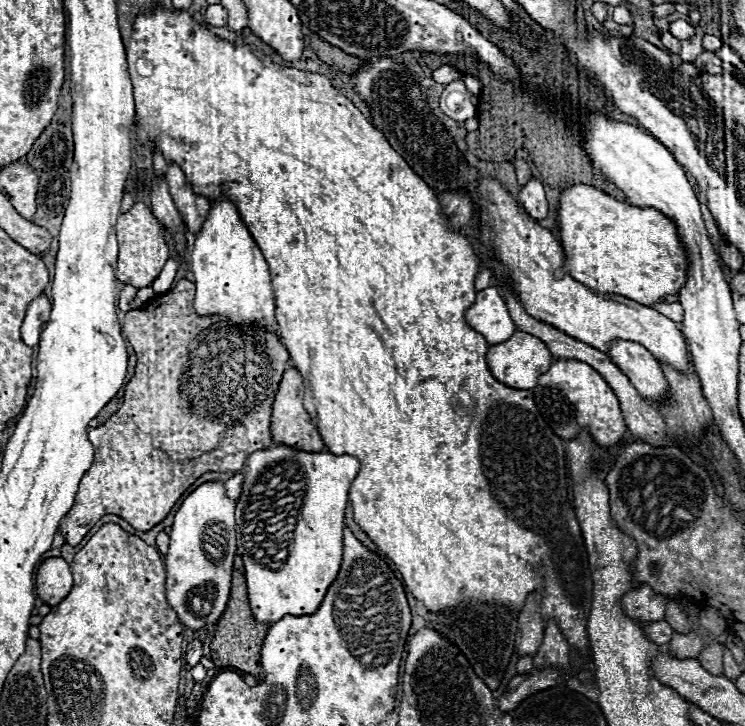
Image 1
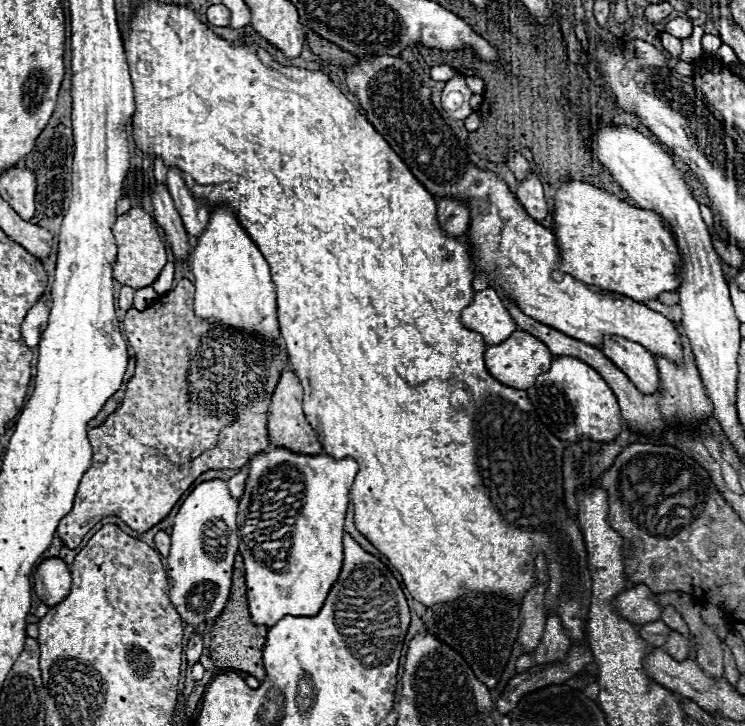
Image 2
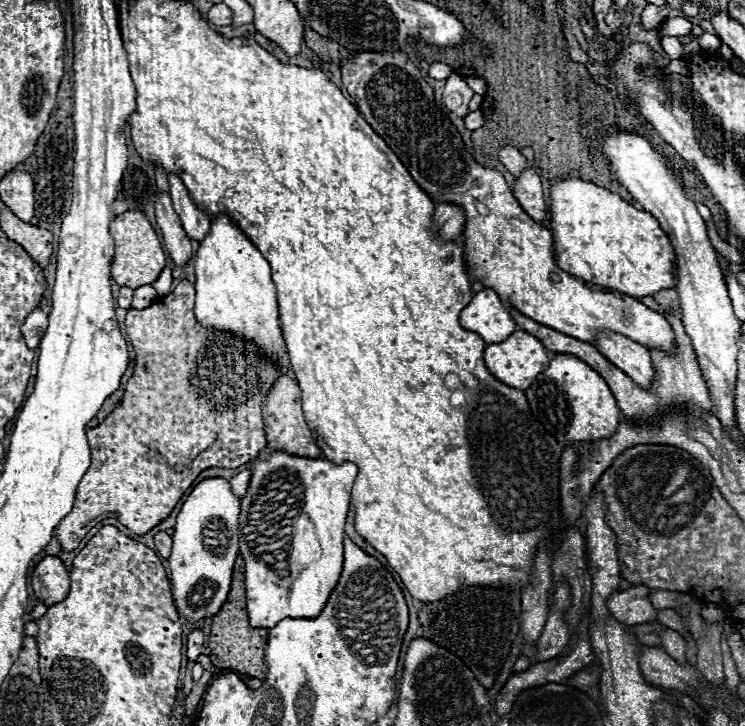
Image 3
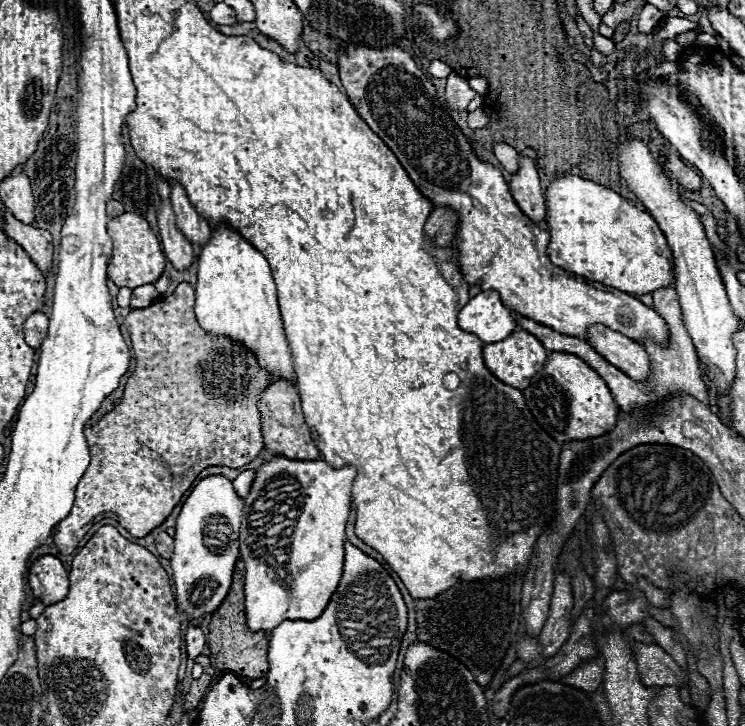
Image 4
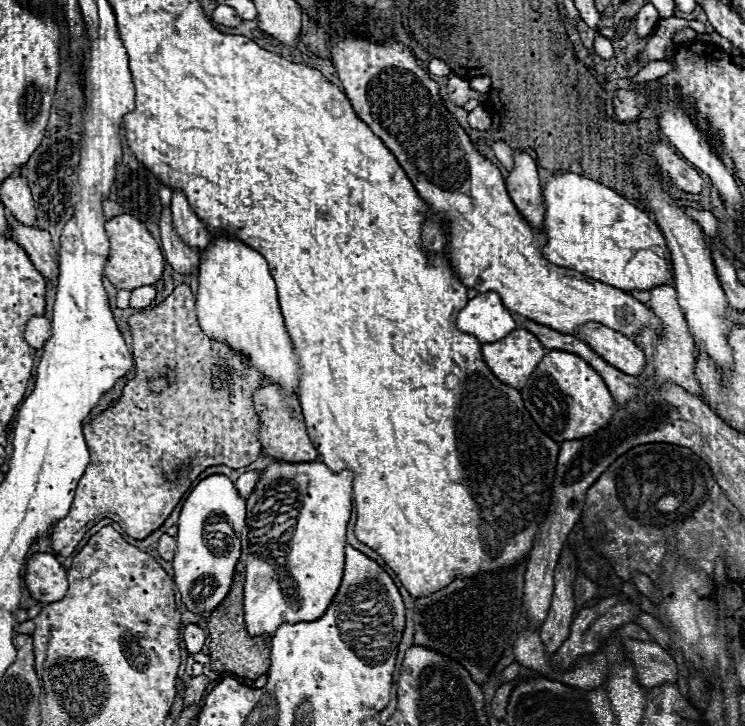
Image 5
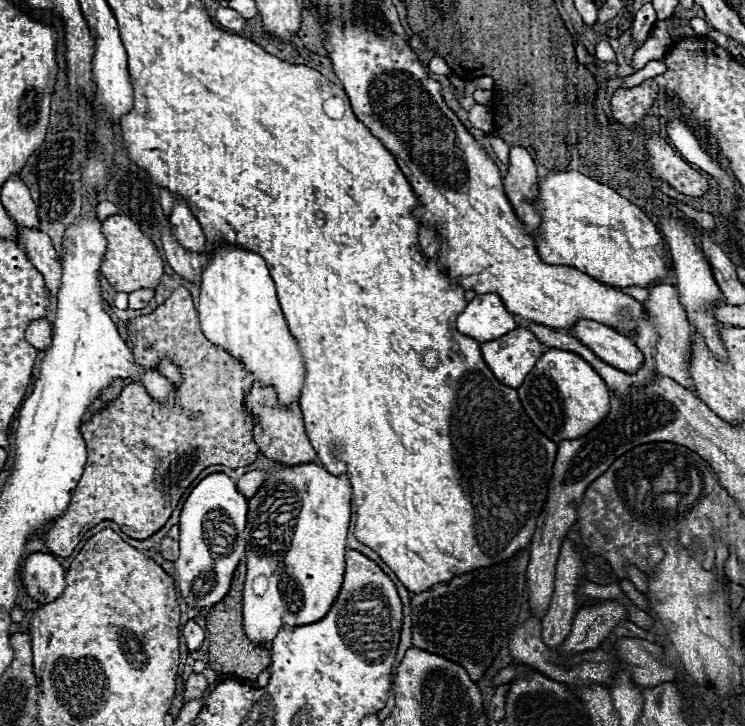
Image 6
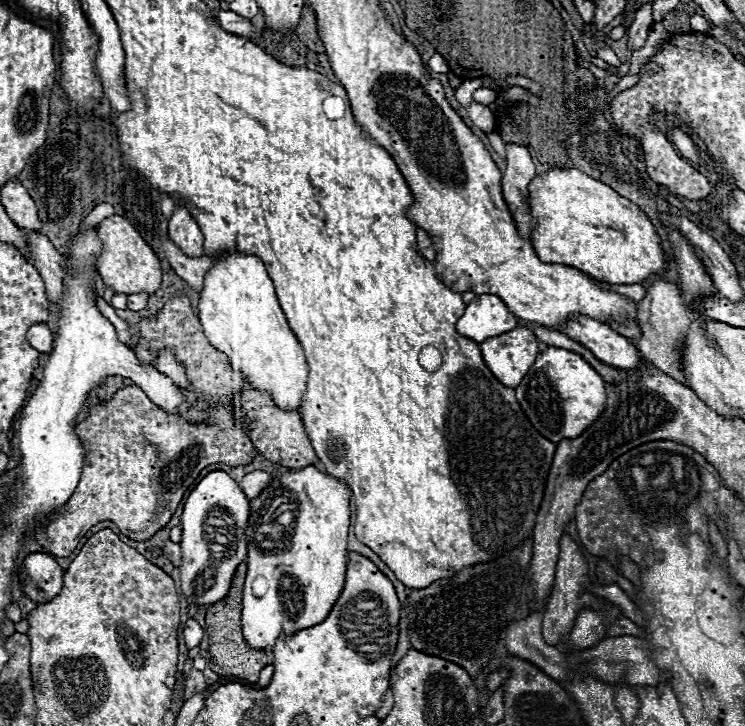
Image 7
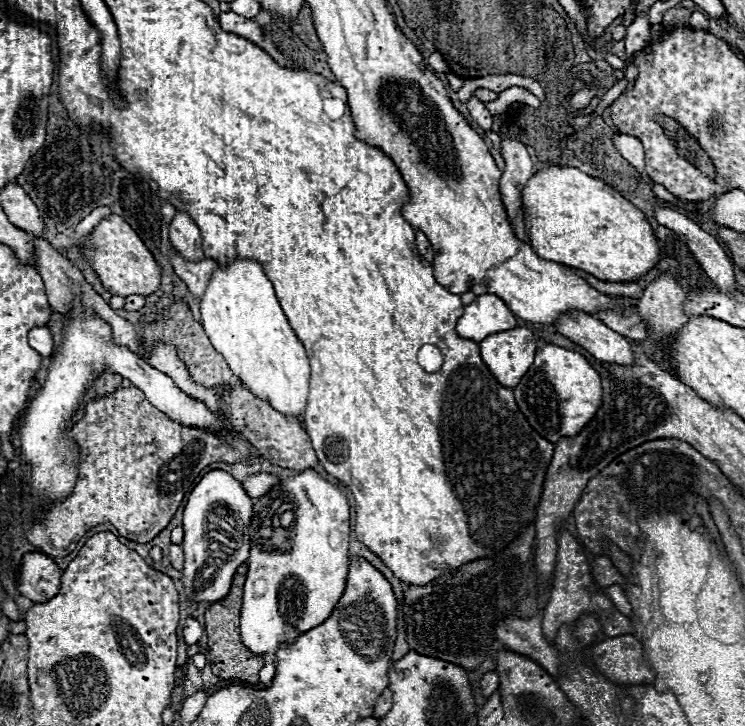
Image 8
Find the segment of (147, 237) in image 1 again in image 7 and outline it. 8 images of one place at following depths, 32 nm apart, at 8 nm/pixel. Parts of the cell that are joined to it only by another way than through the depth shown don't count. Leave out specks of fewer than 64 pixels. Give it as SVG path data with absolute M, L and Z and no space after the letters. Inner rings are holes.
M108 216L98 226L98 238L102 242L102 252L96 256L96 272L102 276L104 284L114 290L114 294L154 294L160 288L162 268L160 260L146 244L146 240L138 234L138 230L122 216Z

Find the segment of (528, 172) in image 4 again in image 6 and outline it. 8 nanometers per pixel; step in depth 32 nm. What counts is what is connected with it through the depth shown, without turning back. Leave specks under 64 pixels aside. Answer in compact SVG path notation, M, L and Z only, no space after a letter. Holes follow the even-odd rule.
M510 146L510 164L504 176L506 198L522 222L526 232L532 232L540 226L540 216L534 206L536 198L536 166L532 156L522 146Z

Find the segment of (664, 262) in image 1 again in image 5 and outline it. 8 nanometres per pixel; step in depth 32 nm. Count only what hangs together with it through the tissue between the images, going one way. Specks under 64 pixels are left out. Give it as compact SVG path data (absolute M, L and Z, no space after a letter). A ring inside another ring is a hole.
M564 172L548 178L548 182L542 186L542 198L546 208L542 228L542 232L546 234L546 244L542 246L542 254L550 264L572 268L588 278L594 278L618 290L652 290L672 278L670 250L666 248L666 240L656 222L650 220L648 212L630 204L612 188L598 184L586 176Z

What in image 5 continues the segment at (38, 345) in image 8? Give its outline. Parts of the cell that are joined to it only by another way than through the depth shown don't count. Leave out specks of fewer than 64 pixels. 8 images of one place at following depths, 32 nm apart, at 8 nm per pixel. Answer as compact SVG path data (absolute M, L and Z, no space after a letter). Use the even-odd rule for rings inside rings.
M44 316L32 318L32 320L28 322L28 326L26 326L26 332L24 332L26 342L28 342L30 346L42 350L42 348L44 348L44 342L48 340L48 330L50 330L48 318L44 318Z

